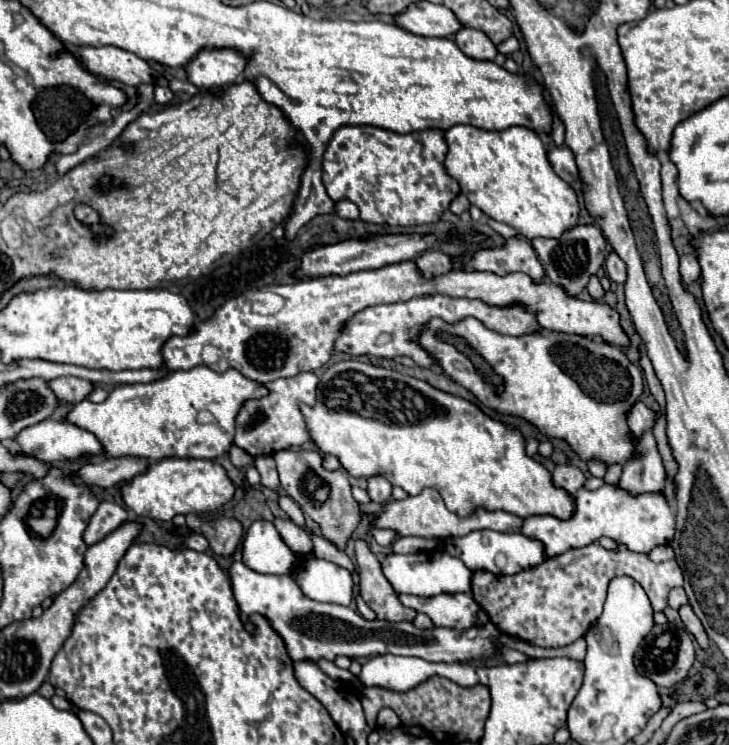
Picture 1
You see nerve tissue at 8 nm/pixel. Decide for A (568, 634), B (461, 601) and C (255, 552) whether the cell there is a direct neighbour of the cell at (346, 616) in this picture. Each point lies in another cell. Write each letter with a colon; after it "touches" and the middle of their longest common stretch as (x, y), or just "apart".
A: touches (495, 627)
B: touches (456, 629)
C: touches (263, 573)

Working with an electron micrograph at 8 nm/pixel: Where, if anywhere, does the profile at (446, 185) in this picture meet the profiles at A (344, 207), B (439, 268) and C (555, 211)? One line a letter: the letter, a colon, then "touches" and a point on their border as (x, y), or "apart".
A: touches (353, 203)
B: apart
C: touches (445, 164)

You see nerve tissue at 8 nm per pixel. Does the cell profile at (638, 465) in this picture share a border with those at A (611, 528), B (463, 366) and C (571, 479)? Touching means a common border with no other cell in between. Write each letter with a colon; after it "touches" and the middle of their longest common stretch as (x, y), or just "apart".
A: touches (637, 493)
B: touches (631, 454)
C: apart

